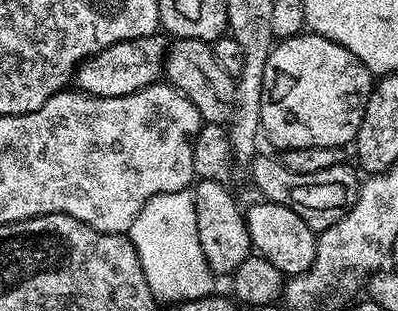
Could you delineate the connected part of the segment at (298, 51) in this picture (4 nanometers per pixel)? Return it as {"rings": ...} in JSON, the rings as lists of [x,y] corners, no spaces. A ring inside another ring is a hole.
{"rings":[[[302,33],[280,40],[267,57],[267,65],[263,69],[261,130],[264,138],[269,138],[281,151],[298,151],[304,147],[344,148],[345,143],[352,144],[357,138],[374,82],[375,77],[367,65],[355,57],[355,53],[322,35]]]}

